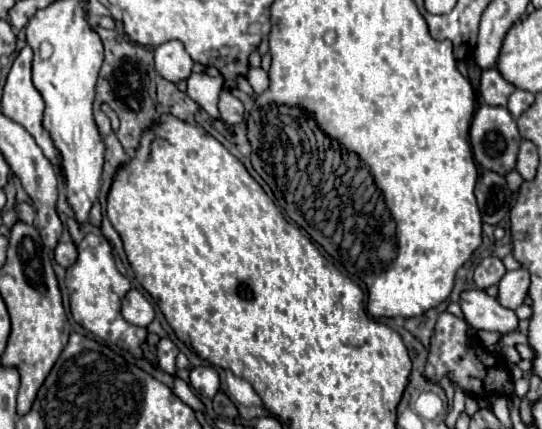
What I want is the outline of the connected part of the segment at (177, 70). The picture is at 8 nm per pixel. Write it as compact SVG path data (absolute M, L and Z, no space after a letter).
M168 41L160 47L156 47L154 59L156 59L158 73L172 83L184 81L192 73L194 61L190 59L190 55L186 53L186 49L180 41Z

